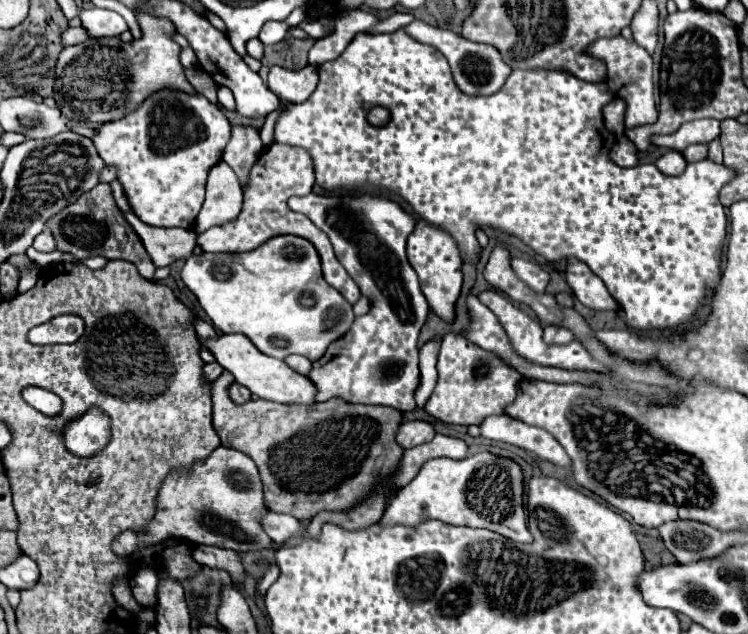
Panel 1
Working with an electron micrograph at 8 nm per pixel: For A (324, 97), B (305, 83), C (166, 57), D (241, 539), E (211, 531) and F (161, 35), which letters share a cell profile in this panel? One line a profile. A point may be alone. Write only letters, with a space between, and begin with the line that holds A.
A
B
C F
D E

